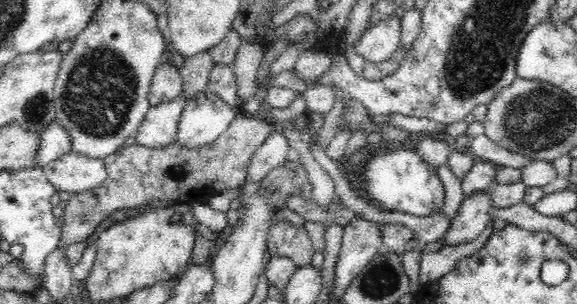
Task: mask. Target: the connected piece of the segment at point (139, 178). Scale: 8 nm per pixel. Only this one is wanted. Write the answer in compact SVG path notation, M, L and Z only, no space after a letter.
M245 115L235 116L220 137L203 147L187 149L175 142L165 147L146 148L132 141L128 142L117 151L116 159L107 168L107 178L98 187L72 194L65 207L59 245L66 249L71 243L91 241L93 239L92 233L97 231L96 228L100 223L103 223L102 221L118 209L129 211L130 209L139 209L139 207L149 207L153 204L208 202L211 197L220 195L222 191L240 187L241 183L246 180L247 169L254 153L268 139L268 135L277 131L276 125L270 121L257 115Z

